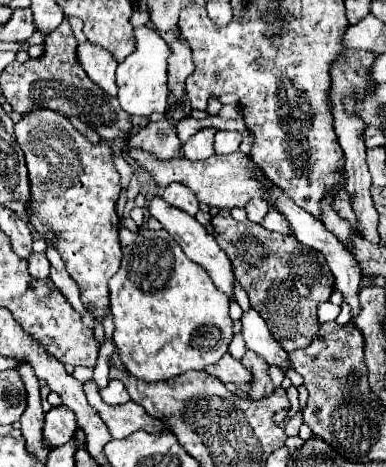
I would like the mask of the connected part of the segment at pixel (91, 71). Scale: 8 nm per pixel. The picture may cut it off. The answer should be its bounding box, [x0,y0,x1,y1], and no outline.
[77,42,117,96]

